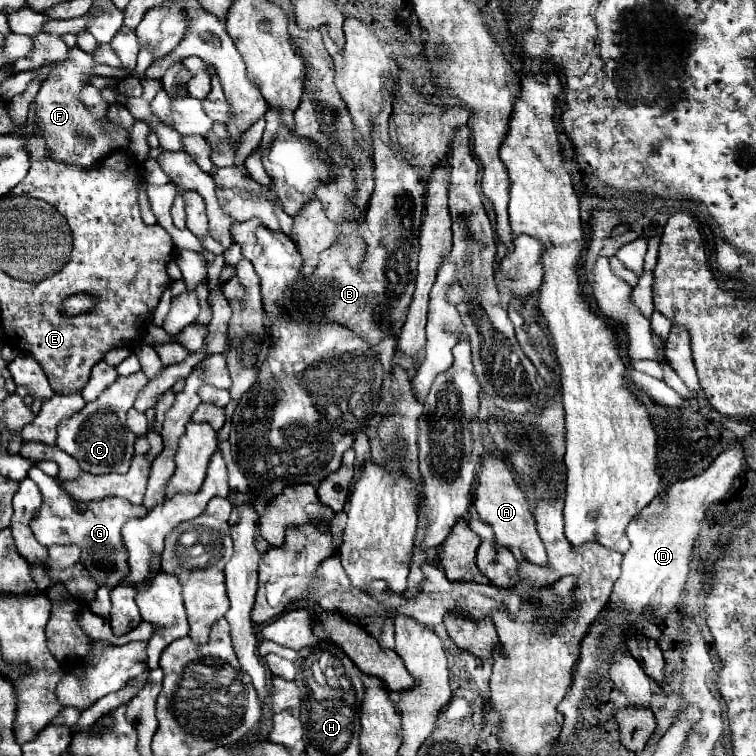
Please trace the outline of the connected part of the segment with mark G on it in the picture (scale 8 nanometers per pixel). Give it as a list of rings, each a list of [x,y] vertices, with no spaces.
[[[32,466],[28,470],[28,478],[32,478],[40,492],[42,492],[42,506],[36,514],[36,518],[30,522],[30,528],[36,536],[36,540],[50,548],[56,544],[76,544],[82,550],[86,550],[86,568],[90,568],[90,574],[98,580],[98,584],[106,584],[110,590],[120,584],[122,576],[128,572],[128,562],[126,562],[126,552],[120,542],[120,530],[126,520],[130,518],[142,518],[146,516],[144,506],[134,506],[128,500],[122,498],[104,498],[98,502],[90,502],[86,506],[86,512],[80,512],[74,508],[72,498],[62,492],[62,486],[48,474],[44,474],[38,466]]]

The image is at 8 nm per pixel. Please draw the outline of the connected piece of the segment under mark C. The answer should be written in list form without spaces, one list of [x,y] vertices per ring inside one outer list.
[[[136,372],[132,376],[118,376],[110,388],[106,388],[94,402],[86,404],[78,414],[70,420],[64,420],[58,426],[56,446],[76,458],[84,472],[90,474],[126,474],[130,460],[134,456],[134,440],[136,436],[126,428],[126,412],[132,408],[138,398],[140,388],[148,384],[144,372]]]

